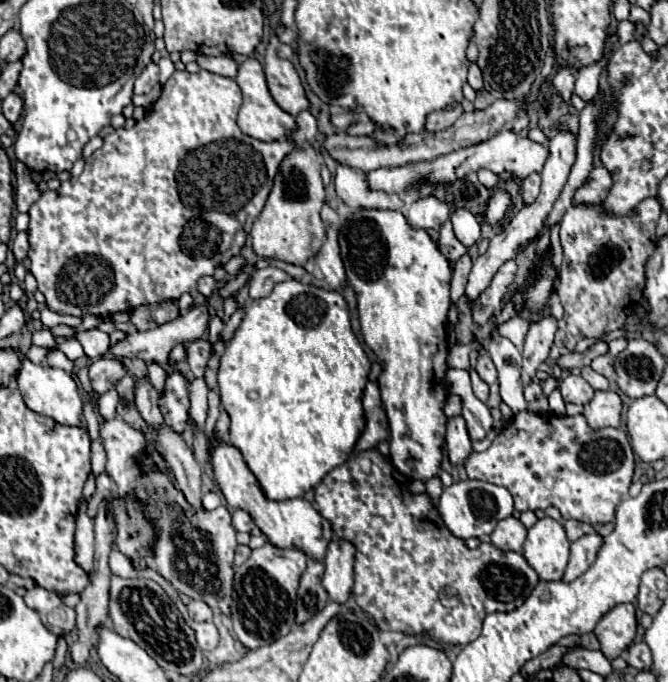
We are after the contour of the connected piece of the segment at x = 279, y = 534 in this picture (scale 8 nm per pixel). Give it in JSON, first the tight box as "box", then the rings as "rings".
{"box":[211,443,333,561],"rings":[[[217,443],[215,445],[215,449],[211,453],[211,463],[213,463],[215,479],[217,479],[219,487],[221,487],[227,503],[231,507],[245,509],[253,517],[257,527],[267,535],[267,539],[275,547],[285,549],[285,547],[293,545],[293,547],[303,549],[311,559],[323,561],[327,545],[333,539],[333,529],[331,529],[331,523],[325,517],[321,517],[319,511],[315,511],[313,505],[305,497],[285,499],[285,501],[267,499],[263,495],[259,483],[257,483],[257,477],[251,473],[247,463],[243,461],[241,453],[235,447],[231,447],[229,443]]]}

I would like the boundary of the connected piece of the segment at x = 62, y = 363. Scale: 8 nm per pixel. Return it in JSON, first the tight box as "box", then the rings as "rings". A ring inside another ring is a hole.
{"box":[47,349,73,373],"rings":[[[51,349],[51,351],[49,351],[47,363],[49,363],[51,367],[59,367],[59,369],[63,369],[63,371],[67,371],[67,373],[73,373],[73,361],[71,361],[65,353],[61,353],[59,349]]]}

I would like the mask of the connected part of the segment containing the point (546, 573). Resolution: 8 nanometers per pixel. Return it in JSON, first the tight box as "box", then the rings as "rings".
{"box":[523,519,569,581],"rings":[[[539,519],[527,535],[523,557],[543,581],[559,581],[569,563],[569,539],[559,521]]]}

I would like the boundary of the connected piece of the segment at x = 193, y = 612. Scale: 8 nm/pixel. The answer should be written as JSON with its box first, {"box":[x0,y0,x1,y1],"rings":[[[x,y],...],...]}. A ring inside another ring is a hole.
{"box":[187,601,213,621],"rings":[[[191,601],[187,605],[189,609],[189,615],[193,621],[211,621],[213,619],[213,613],[209,609],[209,605],[205,605],[205,601]]]}

